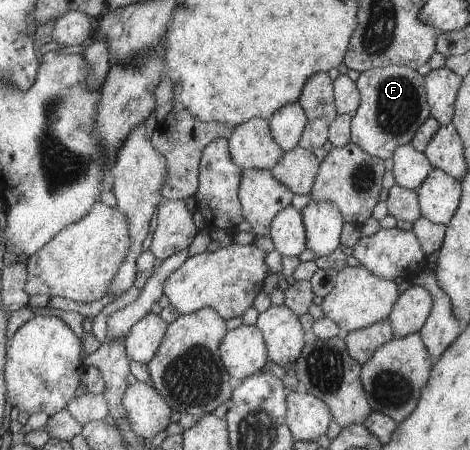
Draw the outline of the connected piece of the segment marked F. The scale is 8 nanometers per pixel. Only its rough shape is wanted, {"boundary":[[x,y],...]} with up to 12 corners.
{"boundary":[[362,72],[351,141],[387,160],[432,116],[424,78]]}

